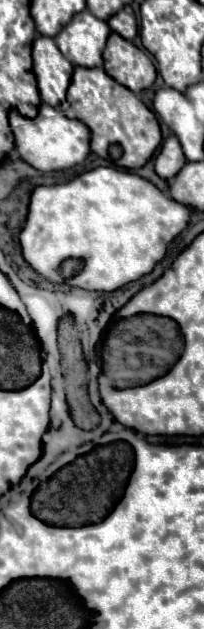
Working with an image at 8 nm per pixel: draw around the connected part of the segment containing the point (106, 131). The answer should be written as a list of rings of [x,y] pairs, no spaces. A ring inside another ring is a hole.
[[[75,67],[73,81],[67,91],[65,103],[61,103],[61,109],[69,119],[79,119],[91,129],[91,135],[93,135],[91,151],[97,153],[99,157],[107,159],[109,147],[121,145],[123,155],[117,159],[117,165],[125,169],[143,167],[151,159],[151,155],[155,153],[155,149],[159,147],[163,139],[155,113],[147,109],[145,103],[137,99],[133,91],[113,81],[103,69]],[[113,85],[115,85],[115,101],[113,101]]]

